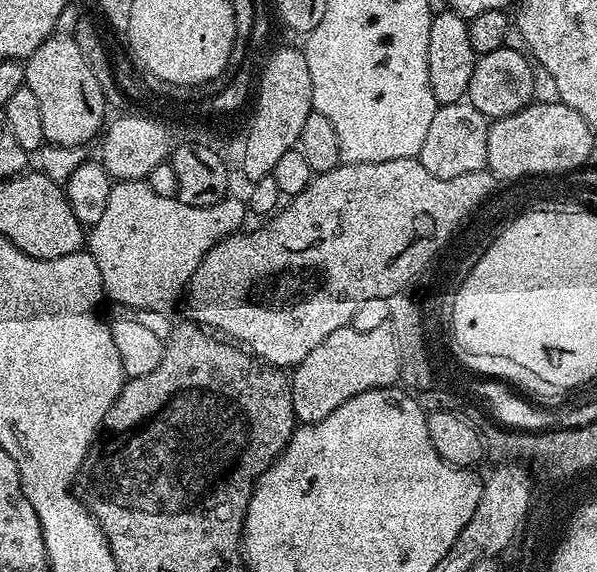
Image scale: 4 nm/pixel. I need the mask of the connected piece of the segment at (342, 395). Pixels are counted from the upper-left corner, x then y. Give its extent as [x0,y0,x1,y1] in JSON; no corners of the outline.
[290,324,400,424]

